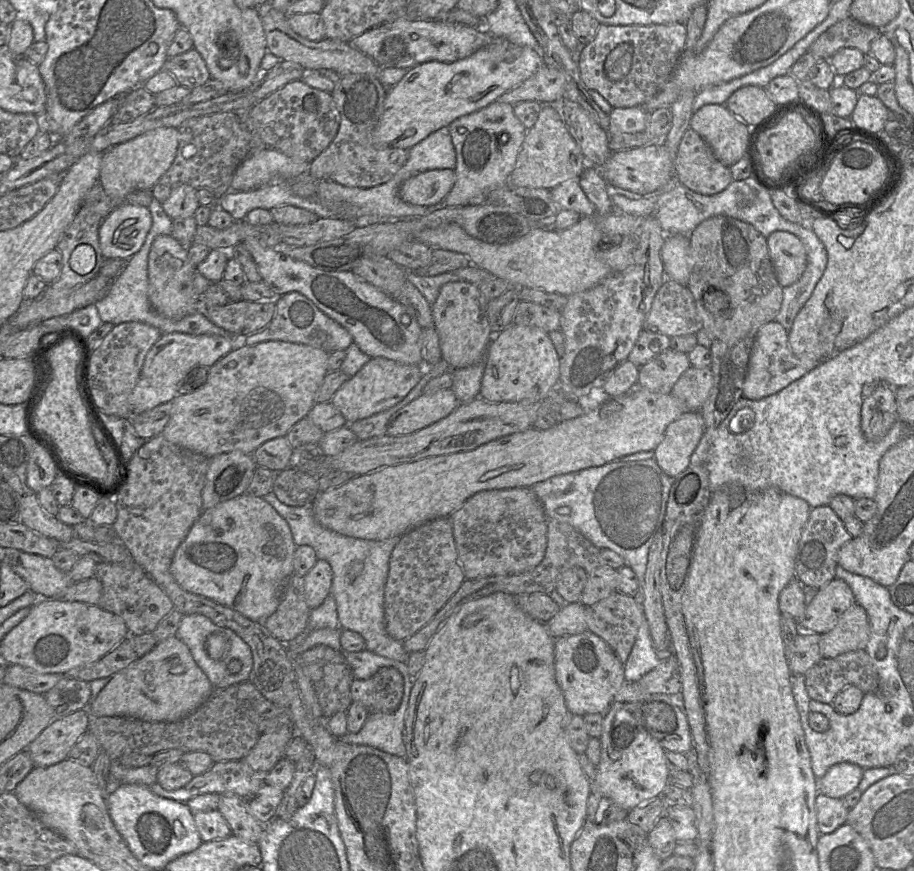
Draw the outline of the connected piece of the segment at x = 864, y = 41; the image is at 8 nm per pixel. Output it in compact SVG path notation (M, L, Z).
M850 16L837 22L810 46L808 52L816 57L819 61L829 60L837 51L842 48L856 48L863 54L869 53L870 45L874 39L881 34L881 29L861 24Z

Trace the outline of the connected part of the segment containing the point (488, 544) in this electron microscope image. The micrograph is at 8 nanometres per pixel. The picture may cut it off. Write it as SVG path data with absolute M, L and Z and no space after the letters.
M530 488L481 491L449 517L458 561L468 580L521 574L543 560L547 547L547 518Z

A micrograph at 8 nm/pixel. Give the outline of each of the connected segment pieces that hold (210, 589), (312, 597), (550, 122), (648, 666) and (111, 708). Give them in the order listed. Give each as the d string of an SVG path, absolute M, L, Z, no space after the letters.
M242 494L202 511L174 552L169 572L182 591L226 606L252 621L263 622L276 611L283 587L293 575L295 548L287 522L274 508L261 497Z
M318 559L303 578L306 603L310 609L314 609L330 594L333 581L331 566L328 562Z
M541 104L535 125L526 133L509 183L514 187L548 189L568 180L579 180L588 165L578 145L569 134L558 104Z
M644 618L638 630L635 644L624 664L625 681L627 683L639 681L660 663L661 655L653 647L649 625Z
M175 636L157 643L144 656L111 676L91 705L95 717L129 717L144 722L176 722L198 709L213 693L214 687L196 665L188 647Z

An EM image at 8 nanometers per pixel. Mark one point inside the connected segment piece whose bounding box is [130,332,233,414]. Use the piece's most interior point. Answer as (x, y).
(169, 360)

